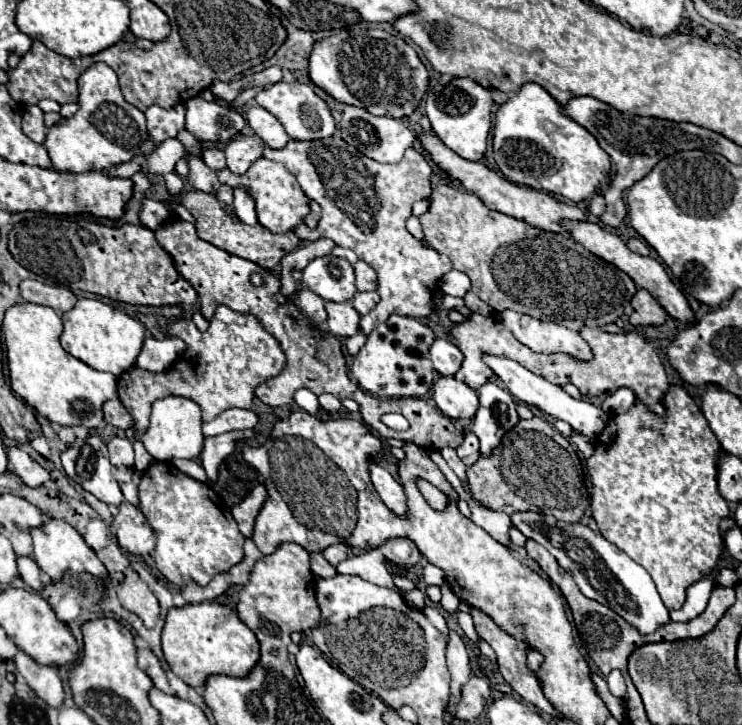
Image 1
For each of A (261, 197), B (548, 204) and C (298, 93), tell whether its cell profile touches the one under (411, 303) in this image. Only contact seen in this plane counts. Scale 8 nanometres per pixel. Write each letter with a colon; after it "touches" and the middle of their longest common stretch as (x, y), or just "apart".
A: touches (291, 173)
B: touches (424, 154)
C: touches (313, 140)

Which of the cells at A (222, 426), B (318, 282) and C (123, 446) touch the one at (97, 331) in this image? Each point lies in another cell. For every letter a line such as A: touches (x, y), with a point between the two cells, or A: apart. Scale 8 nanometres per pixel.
A: apart
B: apart
C: apart

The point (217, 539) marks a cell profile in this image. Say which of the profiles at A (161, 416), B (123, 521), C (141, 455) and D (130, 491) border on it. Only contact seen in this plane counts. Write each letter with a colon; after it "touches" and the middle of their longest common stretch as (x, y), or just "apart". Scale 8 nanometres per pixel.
A: touches (161, 460)
B: touches (148, 524)
C: touches (148, 466)
D: touches (137, 490)

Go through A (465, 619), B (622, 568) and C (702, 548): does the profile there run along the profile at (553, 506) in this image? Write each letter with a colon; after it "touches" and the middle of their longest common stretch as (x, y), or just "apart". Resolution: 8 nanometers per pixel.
A: apart
B: touches (545, 514)
C: touches (589, 496)

